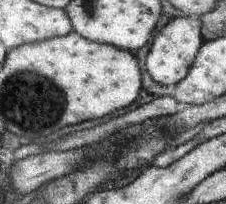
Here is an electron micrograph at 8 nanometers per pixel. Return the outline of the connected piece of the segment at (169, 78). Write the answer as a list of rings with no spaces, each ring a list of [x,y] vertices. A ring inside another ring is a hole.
[[[183,16],[175,18],[167,24],[151,44],[146,57],[146,70],[150,78],[159,85],[178,84],[187,77],[195,58],[204,44],[202,23],[199,17]]]

